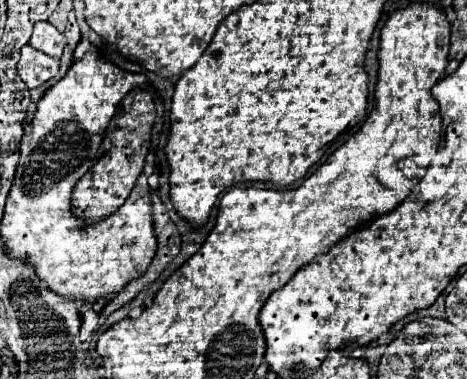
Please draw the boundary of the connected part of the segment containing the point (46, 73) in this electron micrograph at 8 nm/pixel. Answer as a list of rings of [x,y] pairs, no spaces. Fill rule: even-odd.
[[[24,45],[22,57],[18,61],[18,75],[28,85],[28,89],[34,89],[34,87],[44,85],[52,77],[56,77],[58,65],[60,65],[58,59],[54,59],[30,45]]]

